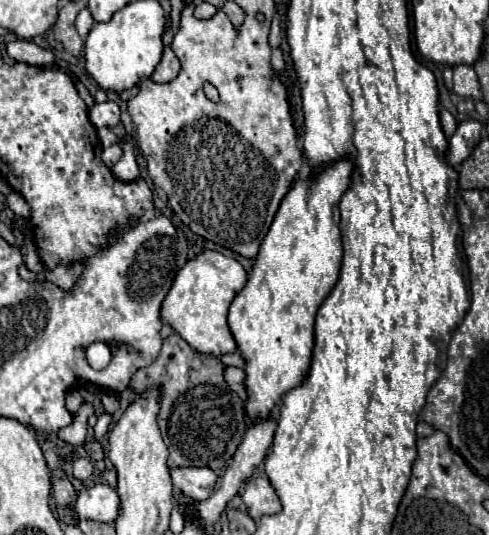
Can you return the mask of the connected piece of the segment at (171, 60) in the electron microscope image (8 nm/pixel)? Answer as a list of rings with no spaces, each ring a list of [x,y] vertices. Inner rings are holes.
[[[170,47],[164,49],[164,55],[162,55],[162,61],[160,65],[156,67],[156,71],[152,73],[152,81],[154,83],[170,83],[178,77],[182,65],[180,65],[180,59],[174,55],[174,51]]]

